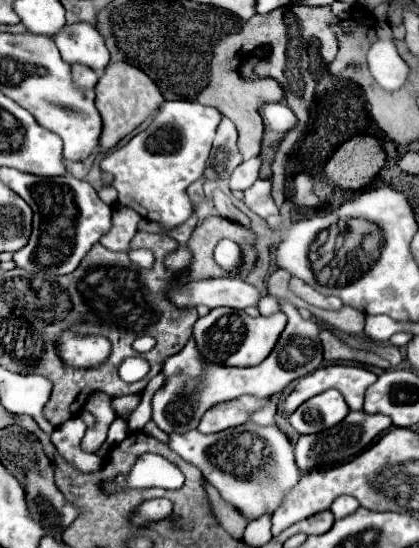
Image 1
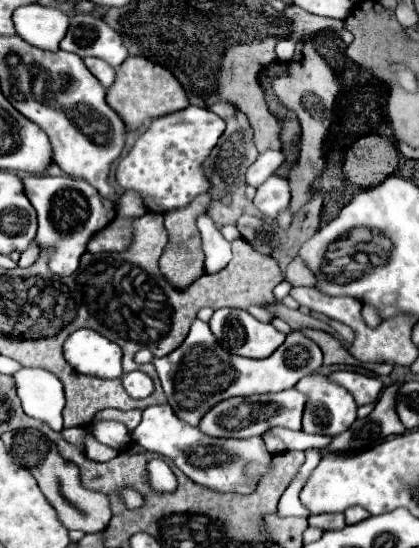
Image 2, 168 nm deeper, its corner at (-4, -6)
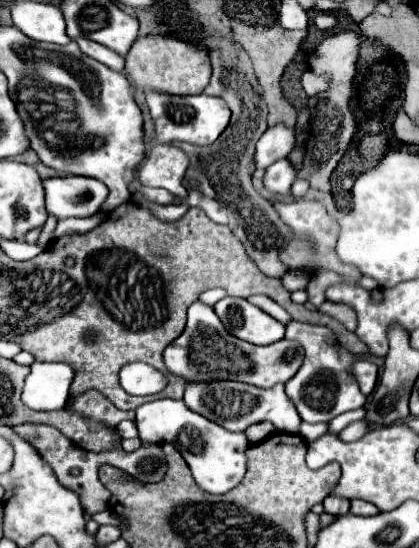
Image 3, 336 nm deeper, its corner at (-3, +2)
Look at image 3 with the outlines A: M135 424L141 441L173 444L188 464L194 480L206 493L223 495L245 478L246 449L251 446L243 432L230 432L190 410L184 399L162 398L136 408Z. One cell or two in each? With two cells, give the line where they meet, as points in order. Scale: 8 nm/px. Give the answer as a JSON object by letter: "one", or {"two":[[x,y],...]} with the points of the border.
{"A":"one"}

